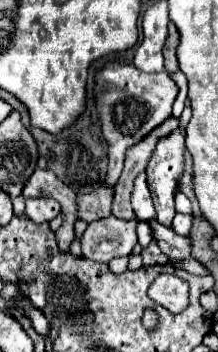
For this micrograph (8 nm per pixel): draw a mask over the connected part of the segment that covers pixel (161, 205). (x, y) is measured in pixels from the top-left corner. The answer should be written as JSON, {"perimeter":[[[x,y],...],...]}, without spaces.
{"perimeter":[[[177,127],[167,137],[157,141],[157,147],[147,163],[147,185],[161,225],[171,225],[175,217],[175,193],[185,171],[185,129]]]}

